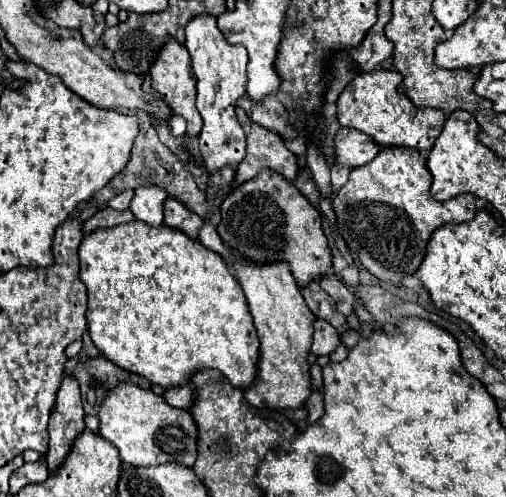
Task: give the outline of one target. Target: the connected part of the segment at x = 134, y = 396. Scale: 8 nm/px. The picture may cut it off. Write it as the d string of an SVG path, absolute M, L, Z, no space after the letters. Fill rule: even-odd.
M119 384L115 390L107 390L99 406L99 434L107 438L117 450L123 462L133 466L155 466L163 462L177 462L183 466L193 466L197 450L197 426L187 410L171 408L161 396L151 390L139 388L137 384Z

